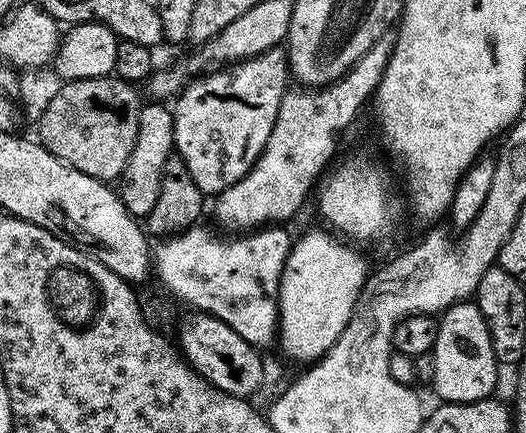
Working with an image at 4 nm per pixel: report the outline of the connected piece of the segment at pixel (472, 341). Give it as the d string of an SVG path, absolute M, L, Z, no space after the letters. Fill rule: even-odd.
M473 300L458 302L443 310L438 318L436 344L432 351L434 360L434 377L432 387L439 394L443 403L447 402L478 402L481 398L491 397L495 393L494 385L498 382L500 363L495 360L492 352L492 340L488 336L488 324L484 324L484 316L480 316L480 308Z

